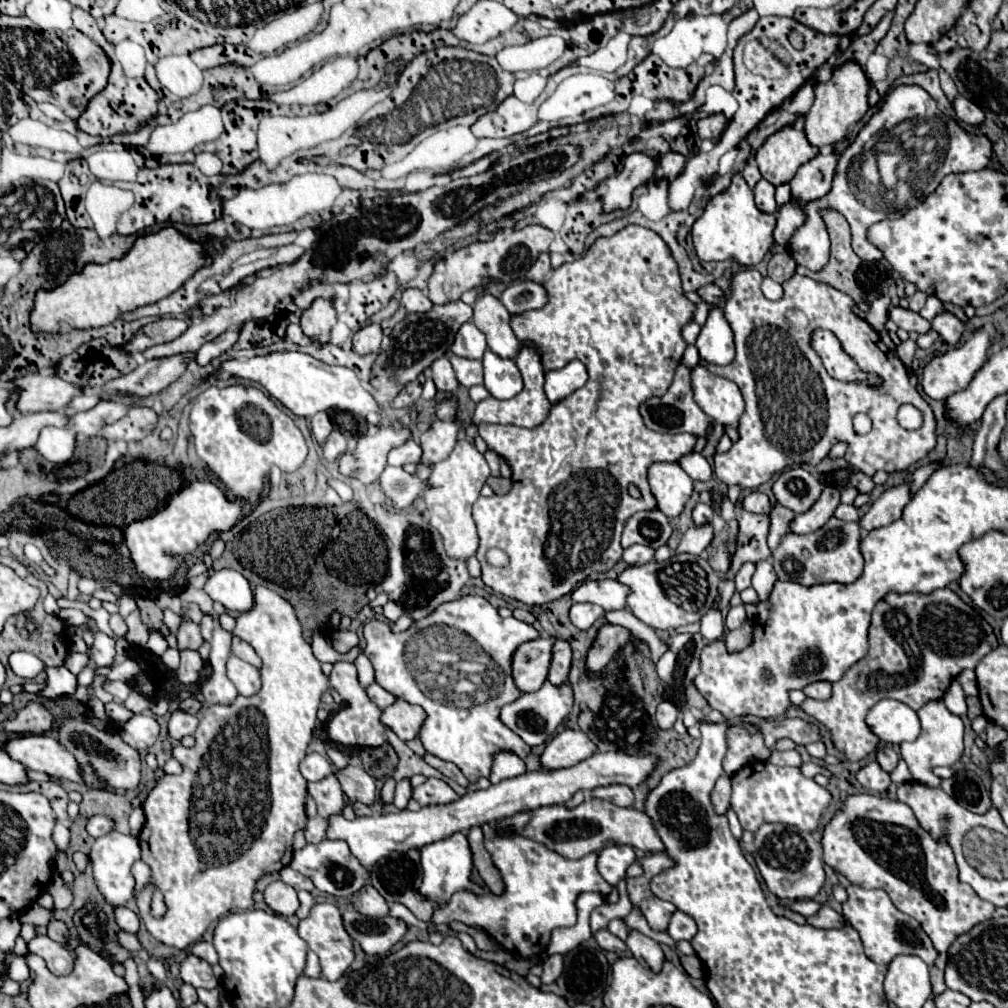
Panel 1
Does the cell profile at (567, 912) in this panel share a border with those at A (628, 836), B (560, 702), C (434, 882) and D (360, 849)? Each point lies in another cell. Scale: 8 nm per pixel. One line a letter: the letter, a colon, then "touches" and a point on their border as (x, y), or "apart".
A: touches (543, 845)
B: apart
C: touches (465, 889)
D: touches (489, 823)

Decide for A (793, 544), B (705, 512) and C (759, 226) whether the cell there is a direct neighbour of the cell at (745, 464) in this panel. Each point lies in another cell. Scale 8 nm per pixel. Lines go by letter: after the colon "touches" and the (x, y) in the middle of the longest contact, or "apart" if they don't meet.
A: apart
B: apart
C: touches (747, 266)

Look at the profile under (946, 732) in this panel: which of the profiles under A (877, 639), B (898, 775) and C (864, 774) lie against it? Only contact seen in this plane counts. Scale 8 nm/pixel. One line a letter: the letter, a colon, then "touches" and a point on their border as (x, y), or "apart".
A: touches (929, 701)
B: touches (907, 767)
C: apart

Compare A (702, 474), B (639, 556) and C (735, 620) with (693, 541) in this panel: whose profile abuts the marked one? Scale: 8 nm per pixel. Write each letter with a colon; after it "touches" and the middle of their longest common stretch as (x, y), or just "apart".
A: apart
B: apart
C: apart

